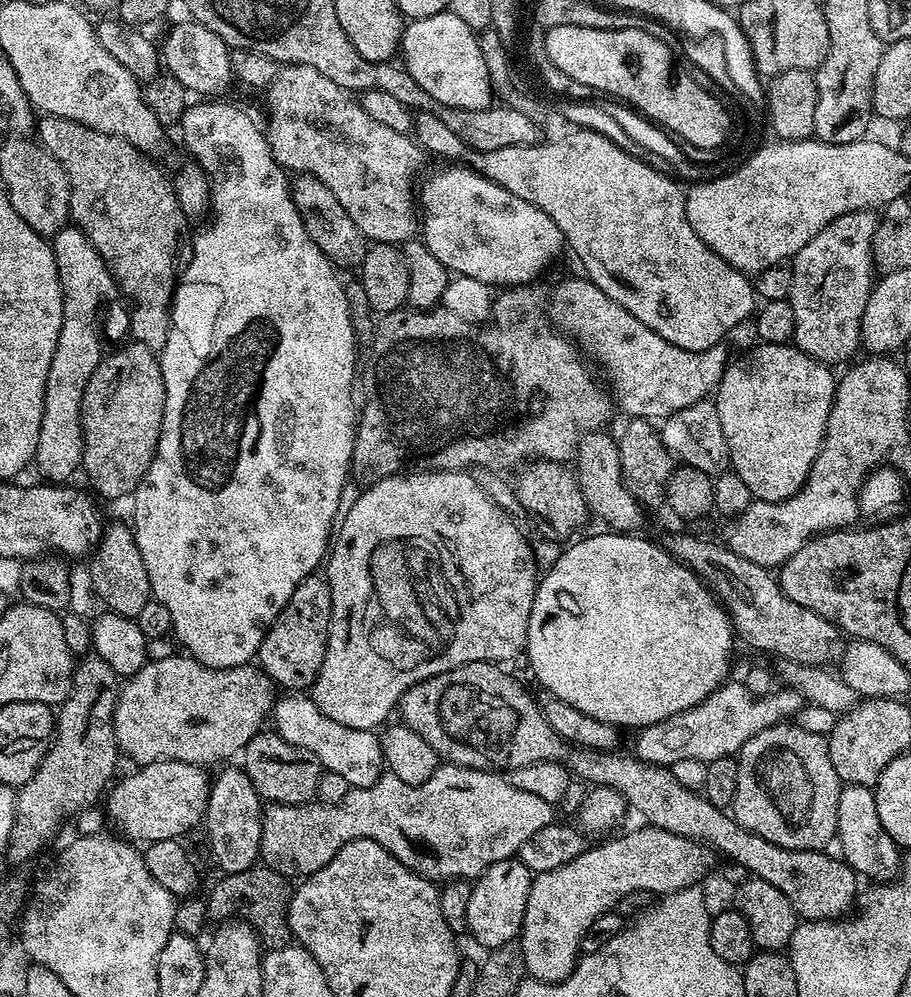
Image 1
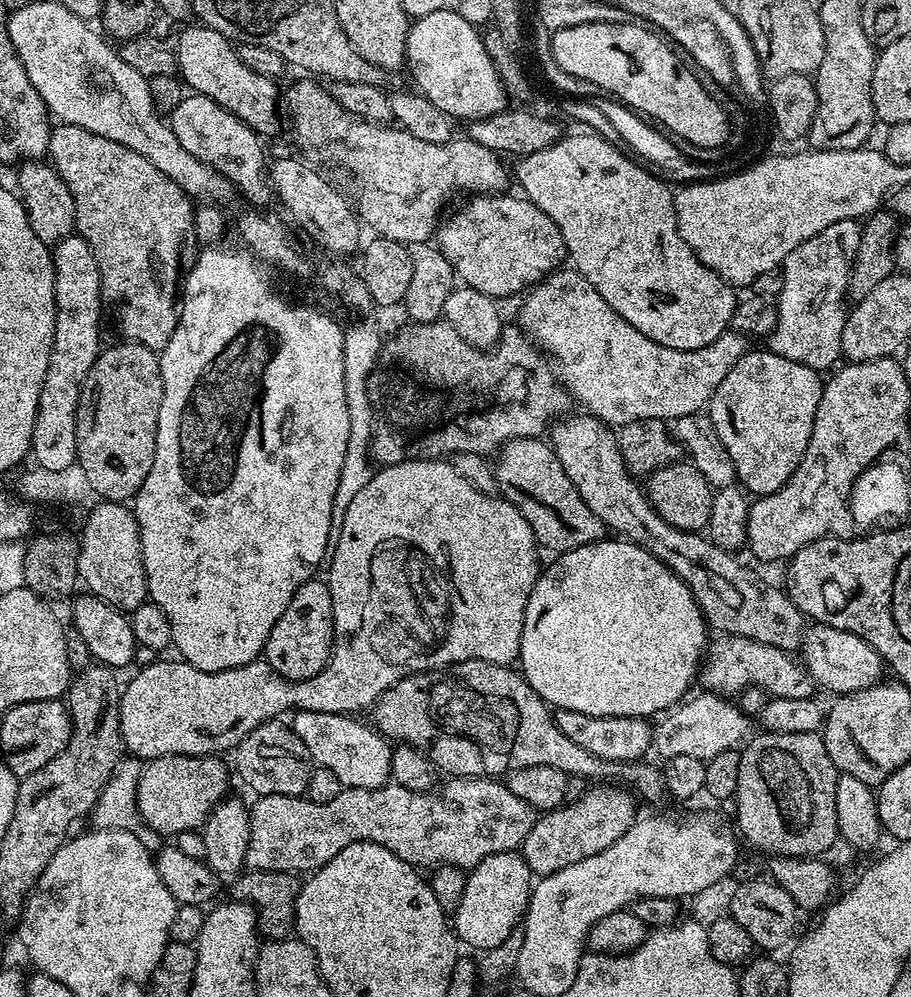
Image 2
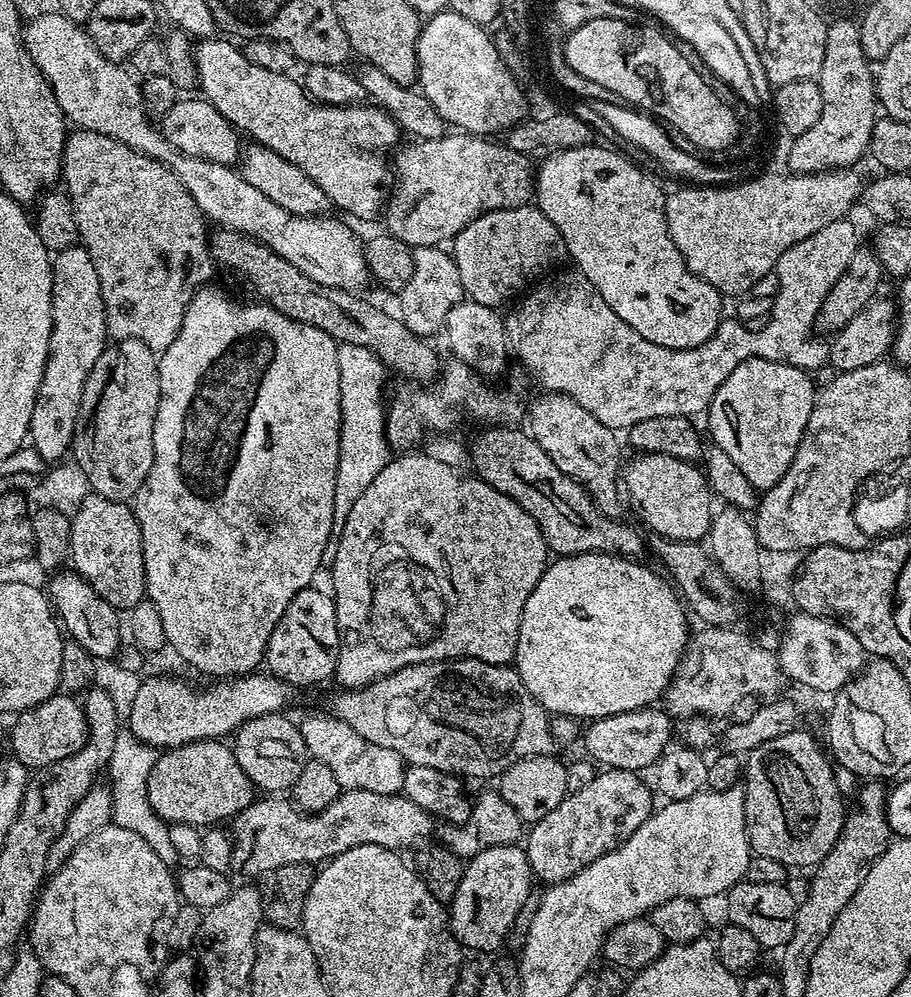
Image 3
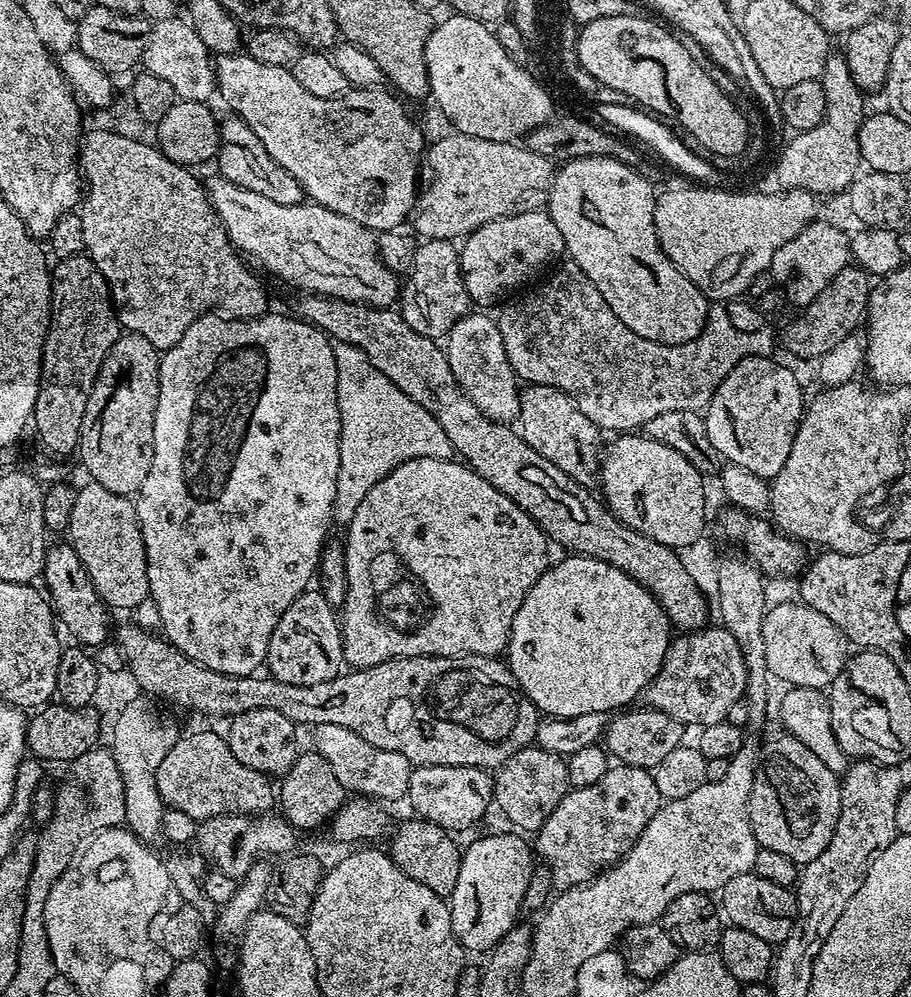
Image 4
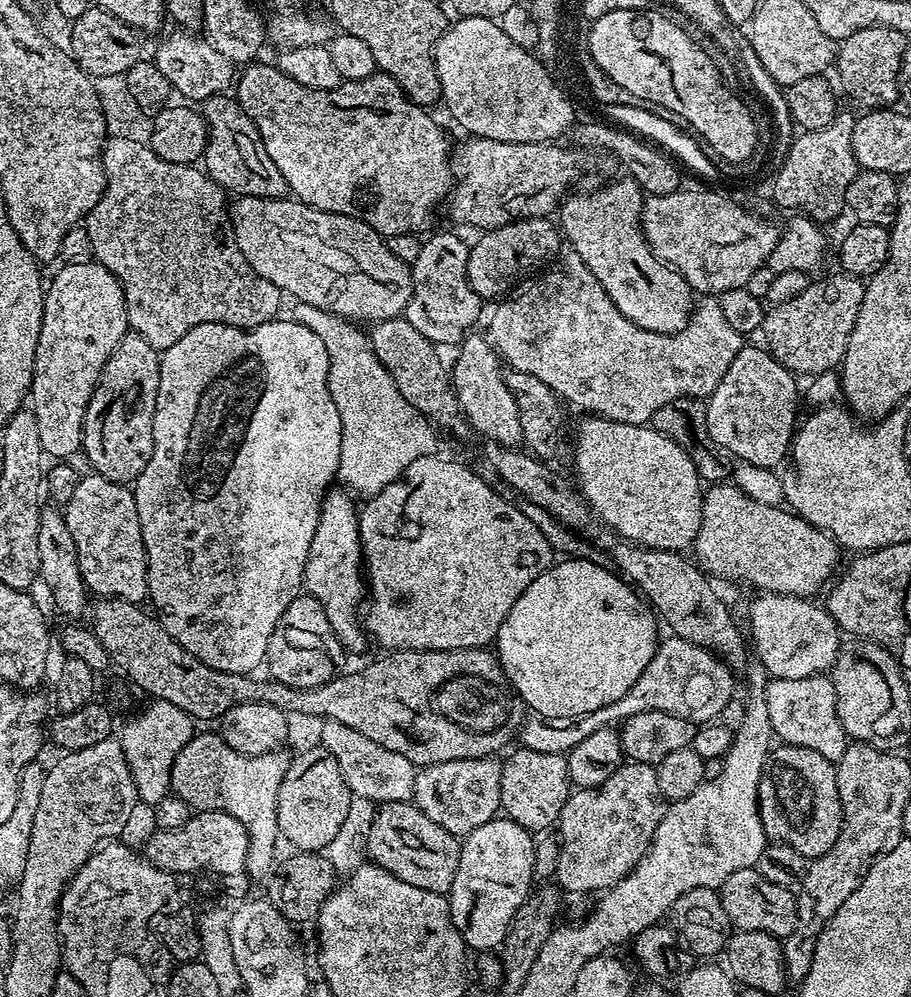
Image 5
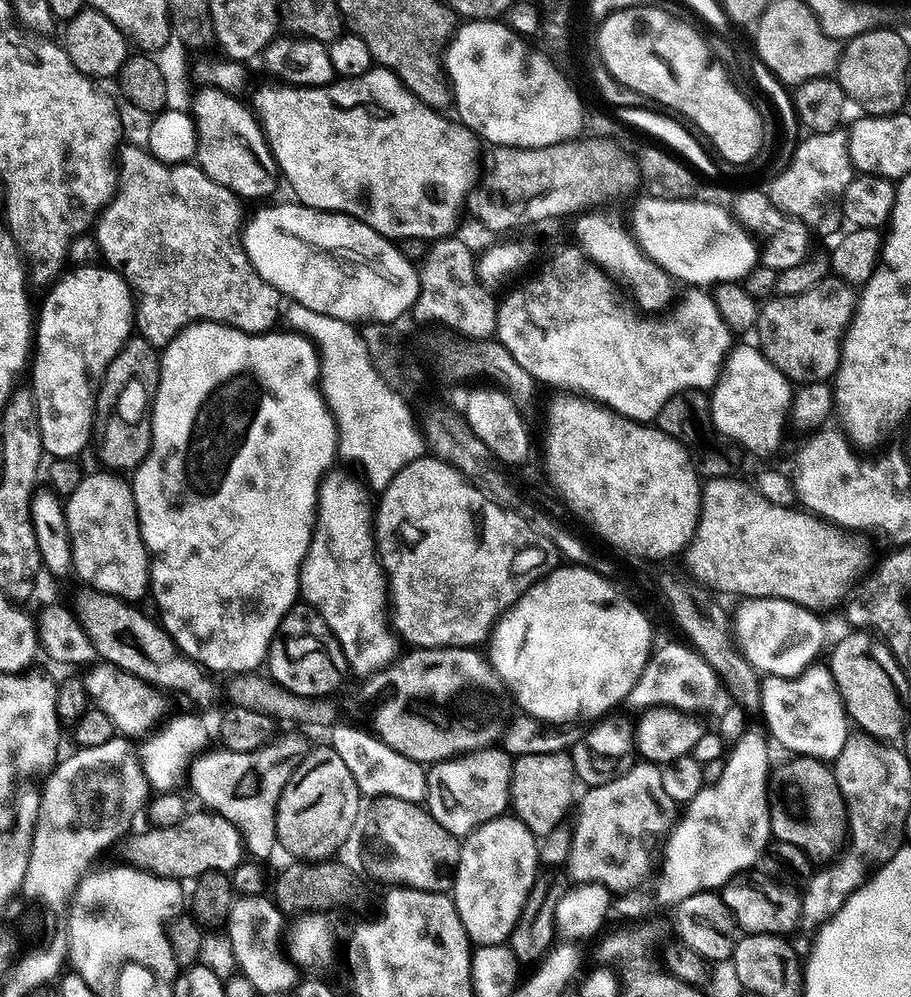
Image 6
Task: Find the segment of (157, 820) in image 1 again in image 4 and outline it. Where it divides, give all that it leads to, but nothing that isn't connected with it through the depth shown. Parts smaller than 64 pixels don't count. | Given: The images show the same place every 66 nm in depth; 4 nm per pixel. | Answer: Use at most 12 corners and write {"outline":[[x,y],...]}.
{"outline":[[216,732],[177,738],[158,766],[167,807],[198,822],[264,814],[273,781]]}

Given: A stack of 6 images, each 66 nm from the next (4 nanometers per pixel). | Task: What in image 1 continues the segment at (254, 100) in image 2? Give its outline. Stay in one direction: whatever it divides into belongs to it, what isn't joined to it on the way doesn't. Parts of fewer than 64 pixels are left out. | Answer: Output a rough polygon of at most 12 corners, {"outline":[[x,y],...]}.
{"outline":[[195,22],[159,45],[167,75],[212,98],[233,83],[226,42]]}

